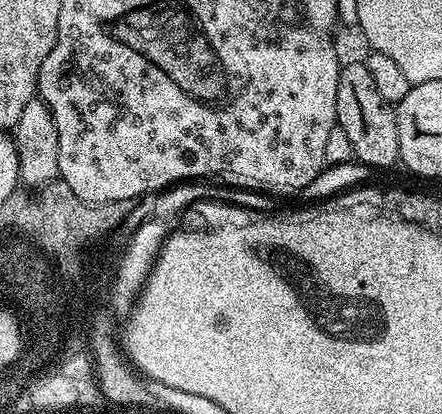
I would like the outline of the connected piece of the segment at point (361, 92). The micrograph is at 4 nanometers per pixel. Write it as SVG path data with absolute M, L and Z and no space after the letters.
M365 62L350 63L338 72L336 85L336 126L348 133L352 141L354 159L370 167L390 167L400 159L400 133L395 108L380 97L372 73L368 73Z

